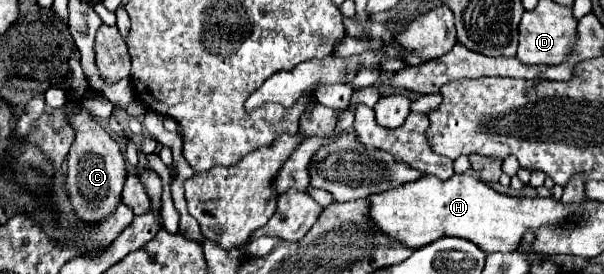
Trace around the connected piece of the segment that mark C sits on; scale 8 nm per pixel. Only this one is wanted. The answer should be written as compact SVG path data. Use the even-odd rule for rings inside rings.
M80 111L72 117L72 127L76 131L76 139L68 153L66 193L76 217L82 223L100 223L108 219L122 203L122 189L128 177L128 167L120 155L118 143L104 127L98 127L98 123L86 111Z

